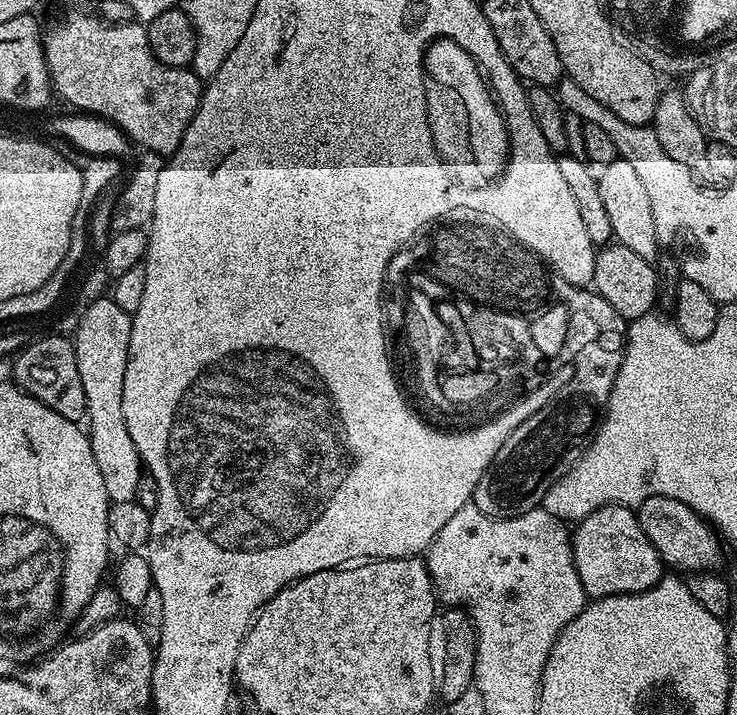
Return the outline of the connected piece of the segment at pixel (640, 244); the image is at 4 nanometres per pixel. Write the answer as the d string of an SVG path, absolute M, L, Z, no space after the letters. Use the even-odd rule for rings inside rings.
M616 159L603 165L598 172L598 194L610 217L610 230L615 243L626 246L626 250L634 250L638 258L655 261L661 255L662 245L658 238L658 230L654 226L654 214L650 210L650 198L646 195L643 183L630 162Z

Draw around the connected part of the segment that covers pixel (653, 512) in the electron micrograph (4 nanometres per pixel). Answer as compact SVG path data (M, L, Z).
M651 496L639 504L638 515L646 538L650 538L654 550L658 550L660 559L669 569L680 574L719 569L721 537L716 529L690 506L674 498Z

